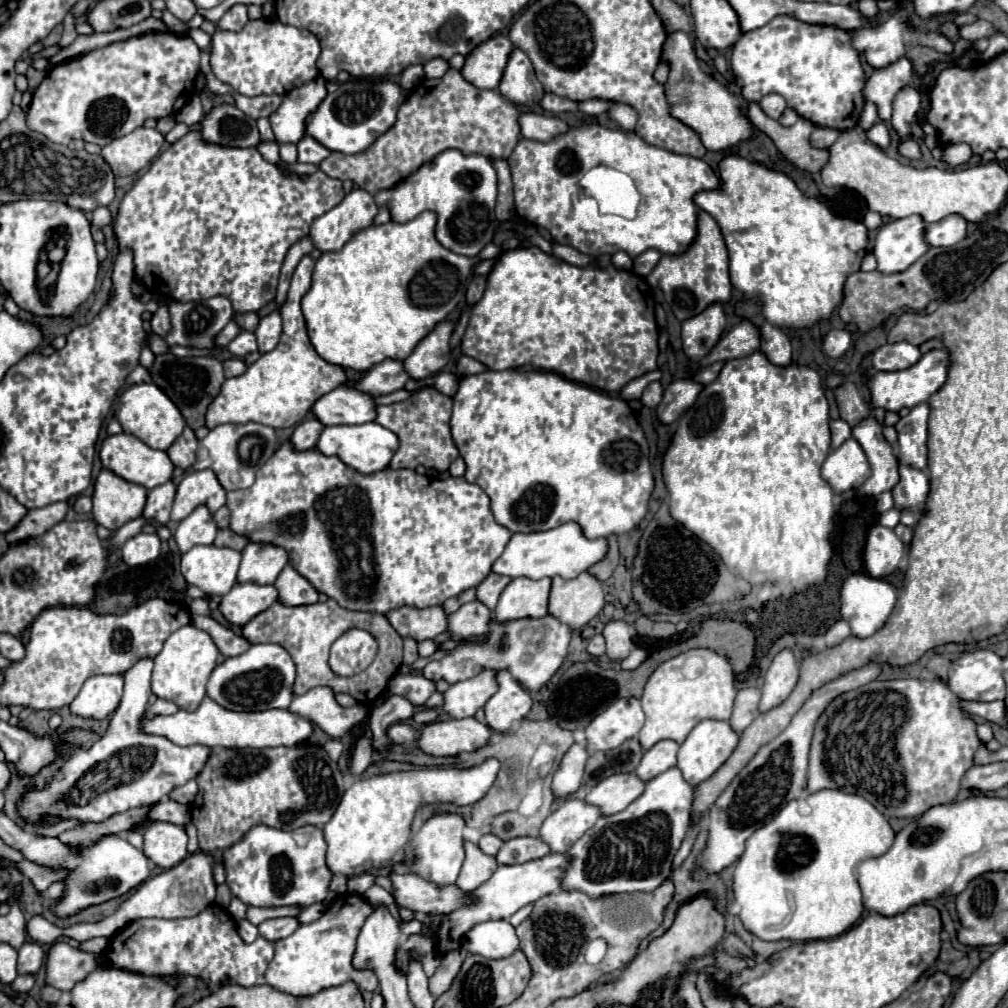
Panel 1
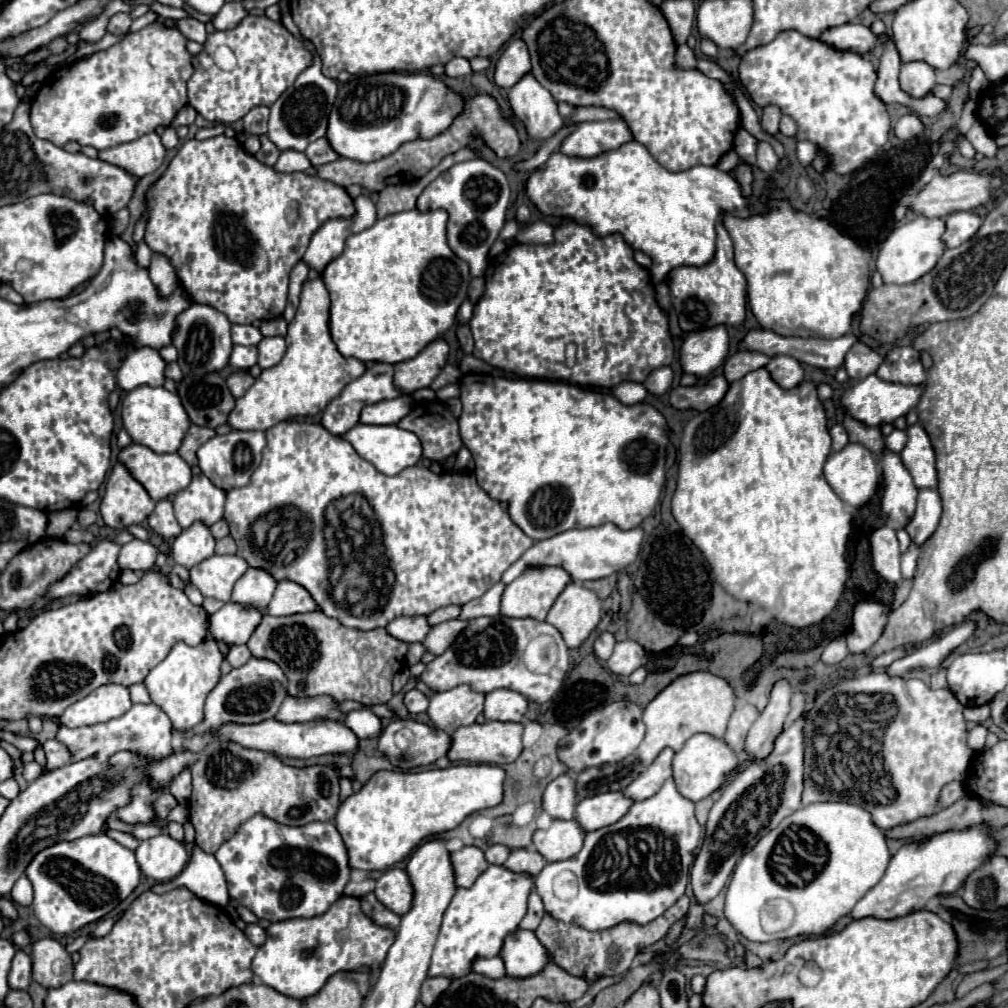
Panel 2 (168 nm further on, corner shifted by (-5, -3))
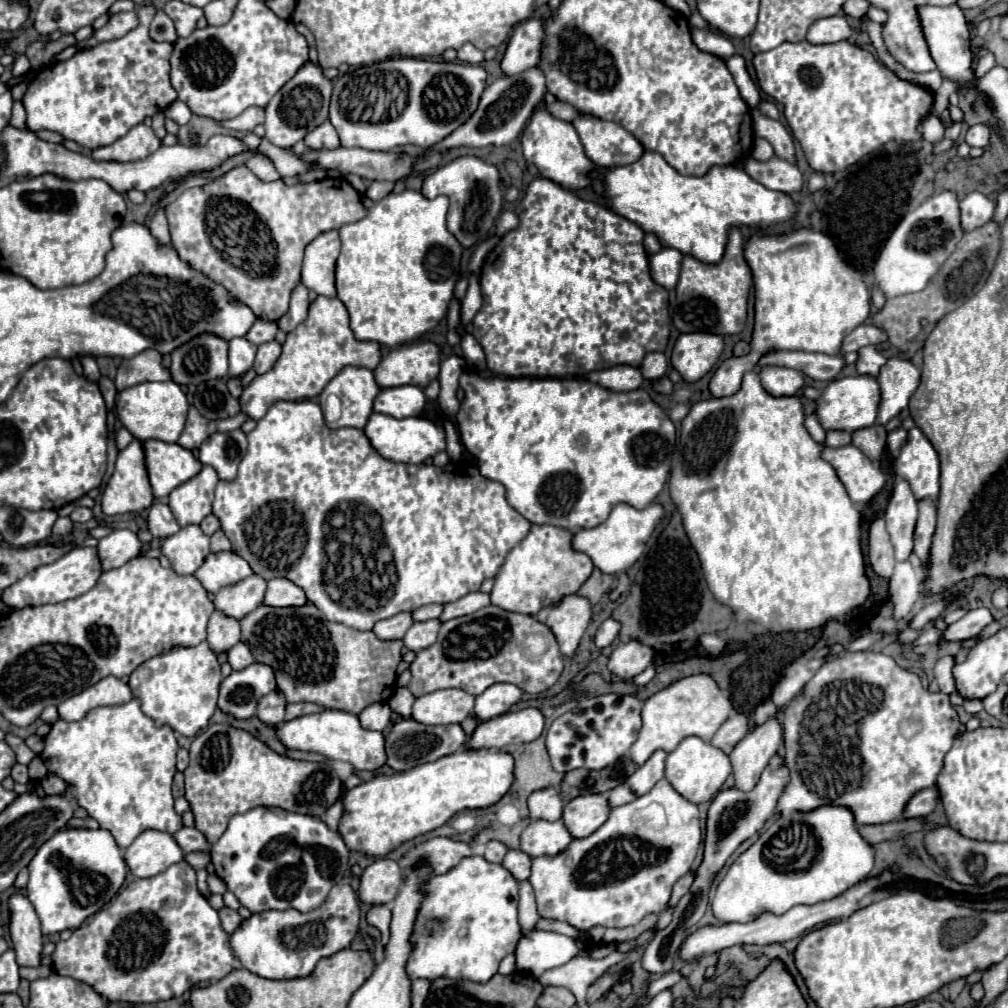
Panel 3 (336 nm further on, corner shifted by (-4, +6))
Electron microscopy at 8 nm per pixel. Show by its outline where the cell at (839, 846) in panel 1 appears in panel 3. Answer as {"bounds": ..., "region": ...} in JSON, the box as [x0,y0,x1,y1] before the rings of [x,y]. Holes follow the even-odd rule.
{"bounds":[711,805,873,923],"region":[[[825,805],[809,813],[781,813],[729,867],[711,909],[719,921],[735,923],[753,921],[761,909],[783,915],[795,905],[815,905],[841,895],[861,883],[871,869],[873,847],[859,835],[849,809]]]}

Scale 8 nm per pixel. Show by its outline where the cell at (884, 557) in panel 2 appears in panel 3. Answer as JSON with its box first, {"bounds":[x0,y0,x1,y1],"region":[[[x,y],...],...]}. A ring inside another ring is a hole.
{"bounds":[869,519,895,577],"region":[[[875,519],[869,527],[869,563],[879,577],[891,577],[895,557],[889,533],[885,529],[885,519]]]}

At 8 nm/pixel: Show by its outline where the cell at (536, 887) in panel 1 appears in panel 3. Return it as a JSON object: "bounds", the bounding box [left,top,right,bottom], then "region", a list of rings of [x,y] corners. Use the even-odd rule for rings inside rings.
{"bounds":[405,857,521,983],"region":[[[463,857],[455,867],[443,875],[431,875],[423,883],[423,899],[411,935],[411,955],[405,963],[409,979],[467,979],[487,983],[499,969],[505,955],[513,953],[521,927],[517,921],[517,889],[519,881],[501,865],[489,863],[483,857]]]}

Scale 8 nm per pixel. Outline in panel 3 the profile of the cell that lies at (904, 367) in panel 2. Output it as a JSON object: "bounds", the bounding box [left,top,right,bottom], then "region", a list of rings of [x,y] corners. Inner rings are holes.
{"bounds":[875,357,921,425],"region":[[[893,357],[885,363],[877,379],[881,389],[881,401],[875,425],[885,425],[909,405],[909,399],[915,393],[919,379],[921,373],[909,359]]]}

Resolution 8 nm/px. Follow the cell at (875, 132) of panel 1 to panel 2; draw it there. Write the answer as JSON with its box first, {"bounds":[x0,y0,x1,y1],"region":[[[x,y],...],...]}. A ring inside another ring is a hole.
{"bounds":[894,116,924,140],"region":[[[902,116],[896,126],[894,126],[894,136],[900,138],[900,140],[910,140],[914,136],[920,136],[924,132],[924,126],[922,122],[916,118],[916,116]]]}

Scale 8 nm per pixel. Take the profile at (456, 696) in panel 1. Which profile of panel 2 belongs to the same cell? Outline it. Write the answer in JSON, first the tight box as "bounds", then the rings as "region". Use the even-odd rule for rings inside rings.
{"bounds":[426,684,484,734],"region":[[[460,684],[452,690],[438,692],[430,698],[426,714],[436,728],[452,734],[458,726],[468,726],[476,722],[476,716],[484,710],[484,694]]]}

